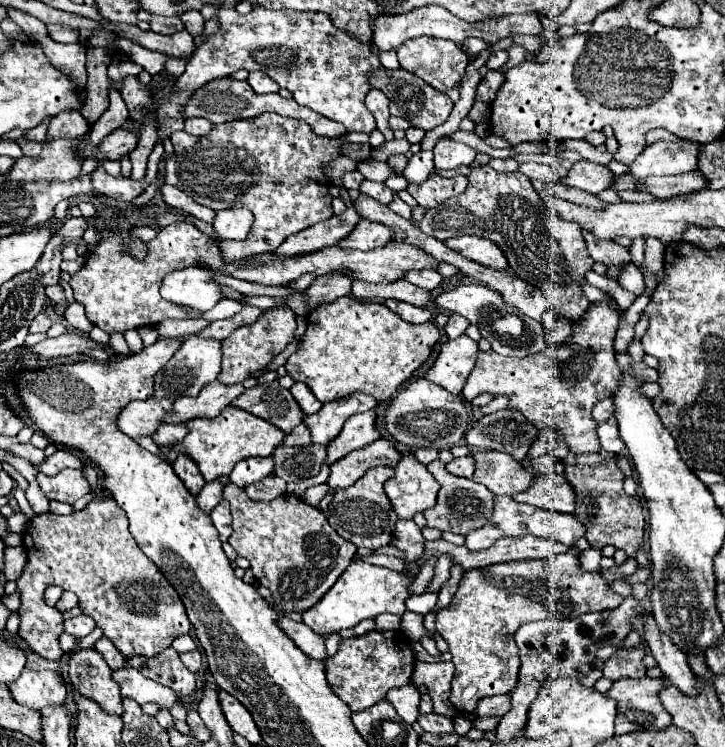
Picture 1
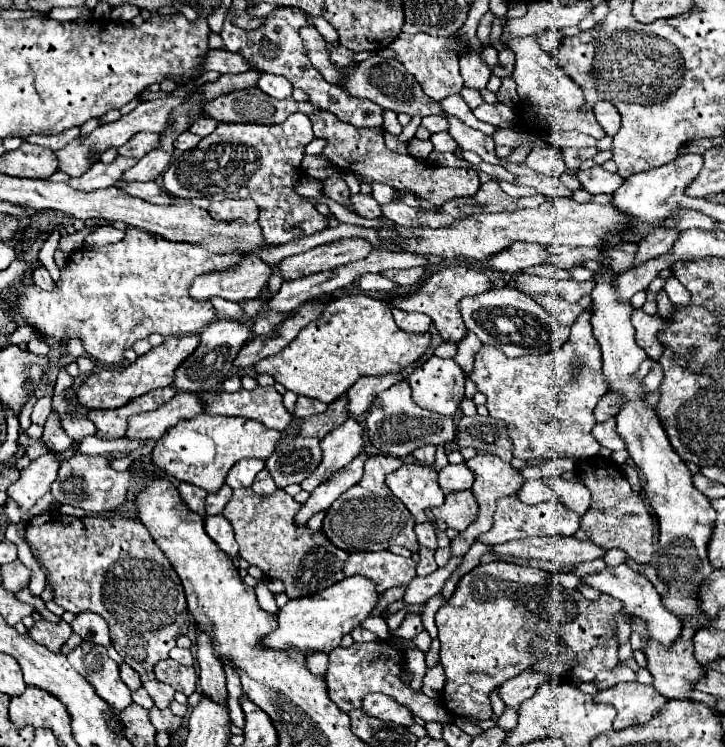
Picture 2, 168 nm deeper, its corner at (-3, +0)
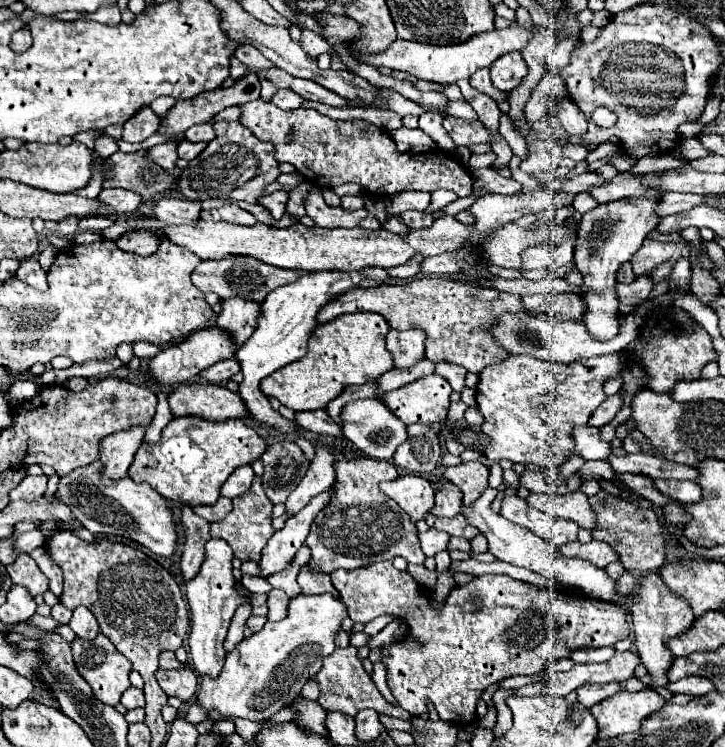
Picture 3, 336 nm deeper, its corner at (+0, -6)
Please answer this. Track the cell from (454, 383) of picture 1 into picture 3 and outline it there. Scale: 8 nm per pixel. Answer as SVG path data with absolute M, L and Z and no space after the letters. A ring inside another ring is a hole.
M438 373L384 393L382 403L406 425L438 423L448 415L452 387Z

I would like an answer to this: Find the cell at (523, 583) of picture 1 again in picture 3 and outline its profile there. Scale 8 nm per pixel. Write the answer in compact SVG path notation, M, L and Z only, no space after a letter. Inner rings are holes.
M390 561L354 571L334 571L330 577L348 609L348 617L354 623L368 623L380 615L392 615L406 621L410 629L408 637L404 641L384 645L380 659L386 665L386 683L400 707L410 715L422 715L428 713L428 703L432 703L442 721L460 725L474 723L476 701L492 683L512 675L540 673L548 661L568 657L574 649L614 645L630 633L626 611L616 603L572 597L558 593L552 587L536 587L516 581L508 575L480 575L462 587L454 587L440 609L432 609L432 599L424 593L424 587L418 585L408 571L396 571Z

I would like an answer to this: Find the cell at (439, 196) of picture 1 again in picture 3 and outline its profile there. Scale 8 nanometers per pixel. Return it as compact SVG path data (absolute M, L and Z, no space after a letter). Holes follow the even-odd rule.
M256 99L242 105L240 123L244 123L260 141L274 143L278 163L294 165L308 183L320 189L358 183L372 197L386 197L402 191L432 193L436 189L450 189L460 197L472 193L472 177L460 161L446 153L440 157L434 151L400 153L386 131L366 121L334 121L304 107L298 111L282 111L272 103ZM288 133L292 135L290 141Z

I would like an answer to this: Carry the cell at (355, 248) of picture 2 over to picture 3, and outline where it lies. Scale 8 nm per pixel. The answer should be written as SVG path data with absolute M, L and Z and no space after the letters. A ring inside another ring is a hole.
M230 255L226 259L220 261L202 261L196 271L192 273L192 283L194 287L198 287L202 293L216 293L220 299L228 299L228 297L242 297L242 299L250 299L250 301L264 301L266 295L282 285L292 283L294 279L298 279L304 271L290 271L290 269L280 269L268 263L262 263L254 257L246 257L246 255Z

